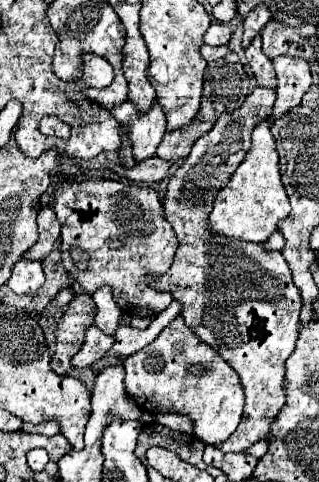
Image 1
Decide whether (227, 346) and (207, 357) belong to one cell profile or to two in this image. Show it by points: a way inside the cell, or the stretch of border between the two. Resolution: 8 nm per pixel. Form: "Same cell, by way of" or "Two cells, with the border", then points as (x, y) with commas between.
Two cells, with the border (181, 315), (185, 320), (186, 326), (200, 340), (214, 348), (238, 374), (244, 391), (245, 406), (240, 425), (234, 432)

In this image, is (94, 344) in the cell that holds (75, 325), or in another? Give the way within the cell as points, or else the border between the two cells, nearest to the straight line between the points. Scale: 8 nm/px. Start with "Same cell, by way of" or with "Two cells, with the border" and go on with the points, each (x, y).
Two cells, with the border (73, 368), (73, 364), (71, 363), (72, 358), (81, 350), (81, 347), (84, 345), (86, 330), (90, 328), (90, 326), (95, 325)

